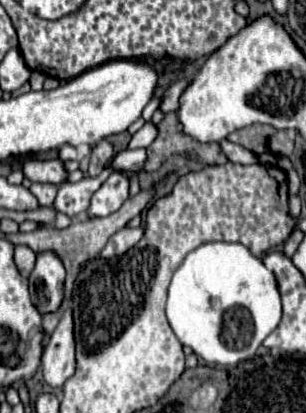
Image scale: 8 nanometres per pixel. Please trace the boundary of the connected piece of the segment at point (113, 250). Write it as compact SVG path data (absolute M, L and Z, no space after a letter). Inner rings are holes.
M137 227L137 229L121 229L119 233L115 233L107 245L103 247L101 251L101 257L107 259L107 257L119 257L123 255L125 251L129 251L139 239L143 237L143 227Z

